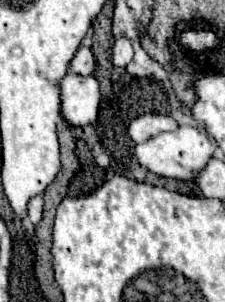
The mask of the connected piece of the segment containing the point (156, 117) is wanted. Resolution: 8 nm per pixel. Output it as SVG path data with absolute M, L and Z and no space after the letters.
M144 114L144 116L138 116L136 120L130 122L130 128L128 128L128 134L130 138L140 144L140 142L146 142L148 138L160 134L160 132L166 132L166 130L176 130L178 124L170 118L170 116L164 116L164 114Z

